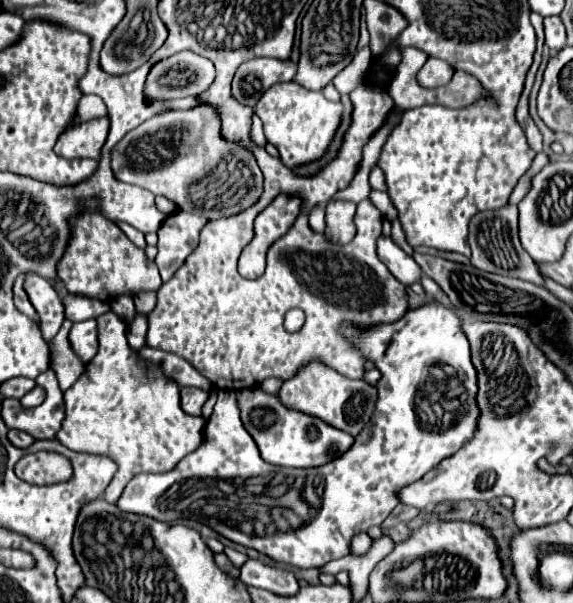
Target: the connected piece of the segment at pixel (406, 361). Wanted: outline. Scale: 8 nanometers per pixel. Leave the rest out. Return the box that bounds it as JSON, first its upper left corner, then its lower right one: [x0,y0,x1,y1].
[117,303,479,567]

